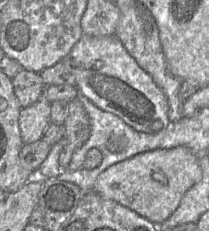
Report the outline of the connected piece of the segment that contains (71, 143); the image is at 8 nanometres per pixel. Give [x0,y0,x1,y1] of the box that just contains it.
[59,97,90,169]

